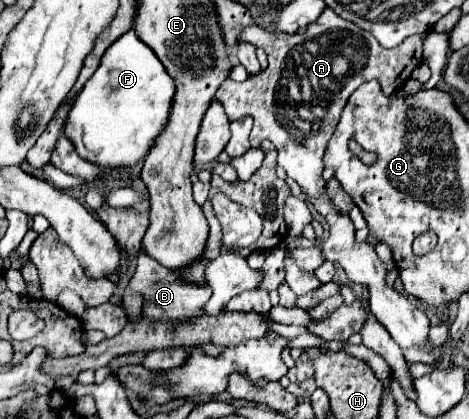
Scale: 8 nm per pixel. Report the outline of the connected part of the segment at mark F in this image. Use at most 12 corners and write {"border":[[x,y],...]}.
{"border":[[133,30],[107,48],[65,136],[97,166],[133,168],[175,84]]}

